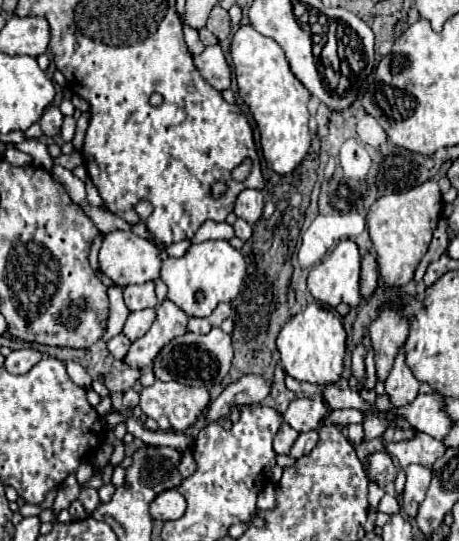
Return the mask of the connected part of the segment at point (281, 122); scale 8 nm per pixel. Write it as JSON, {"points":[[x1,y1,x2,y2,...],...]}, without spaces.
{"points":[[241,25,231,39,231,57,237,73,239,97,249,107,261,133,261,151,271,169,279,175,291,173,311,147,309,133,309,91,293,75,283,49,269,37,257,33,251,25]]}

